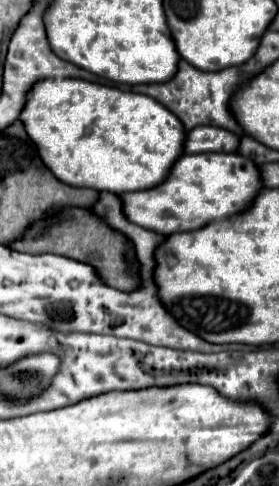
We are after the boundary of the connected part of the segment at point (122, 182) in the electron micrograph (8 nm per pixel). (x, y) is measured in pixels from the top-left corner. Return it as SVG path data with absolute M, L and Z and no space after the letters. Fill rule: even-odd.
M46 78L36 82L26 96L20 120L36 144L38 156L56 178L70 186L108 190L112 194L158 186L166 178L168 168L180 158L186 136L182 122L174 114L168 114L154 98L80 78Z

